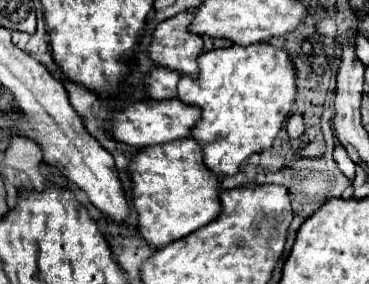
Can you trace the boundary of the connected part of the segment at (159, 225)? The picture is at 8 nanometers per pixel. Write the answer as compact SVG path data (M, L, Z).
M193 137L143 147L127 167L133 183L131 197L137 211L137 231L153 247L165 247L187 237L221 213L219 181L203 165L201 147Z

